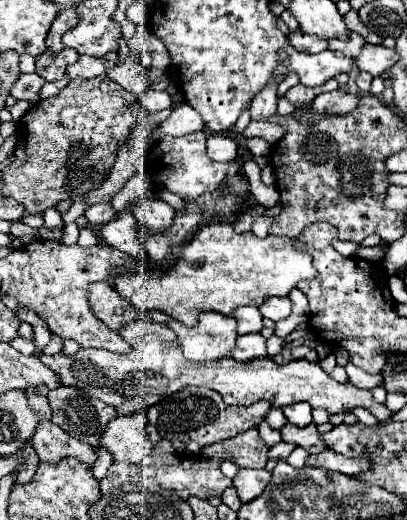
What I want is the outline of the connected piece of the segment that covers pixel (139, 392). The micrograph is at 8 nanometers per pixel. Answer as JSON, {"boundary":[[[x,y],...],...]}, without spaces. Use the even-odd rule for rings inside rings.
{"boundary":[[[139,319],[121,327],[119,333],[123,339],[131,343],[131,351],[125,355],[115,355],[111,351],[99,349],[79,349],[75,355],[67,357],[63,353],[57,355],[41,355],[39,359],[59,373],[63,385],[79,387],[91,397],[101,399],[103,403],[115,407],[117,415],[133,415],[143,411],[149,405],[149,397],[165,397],[175,393],[181,387],[209,387],[221,393],[227,405],[253,405],[259,399],[269,401],[273,407],[285,407],[291,403],[307,401],[311,407],[325,407],[331,415],[339,411],[347,411],[353,405],[361,405],[369,409],[379,421],[391,417],[385,405],[373,401],[371,393],[365,389],[357,389],[351,383],[337,383],[331,379],[319,365],[309,361],[289,361],[287,365],[277,365],[273,359],[253,359],[247,363],[239,363],[233,357],[209,361],[209,363],[189,363],[181,355],[181,345],[177,343],[177,335],[163,325],[151,319]]]}

